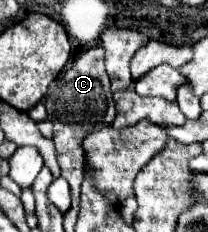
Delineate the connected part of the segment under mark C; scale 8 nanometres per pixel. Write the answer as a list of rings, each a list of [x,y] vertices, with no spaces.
[[[94,46],[80,54],[72,66],[68,66],[60,78],[52,82],[46,92],[44,106],[48,120],[54,124],[54,146],[56,158],[62,168],[62,176],[68,180],[72,190],[72,208],[76,208],[80,198],[80,180],[84,178],[84,158],[82,158],[82,140],[92,132],[100,130],[114,122],[116,106],[110,92],[110,78],[104,70],[104,48]]]

